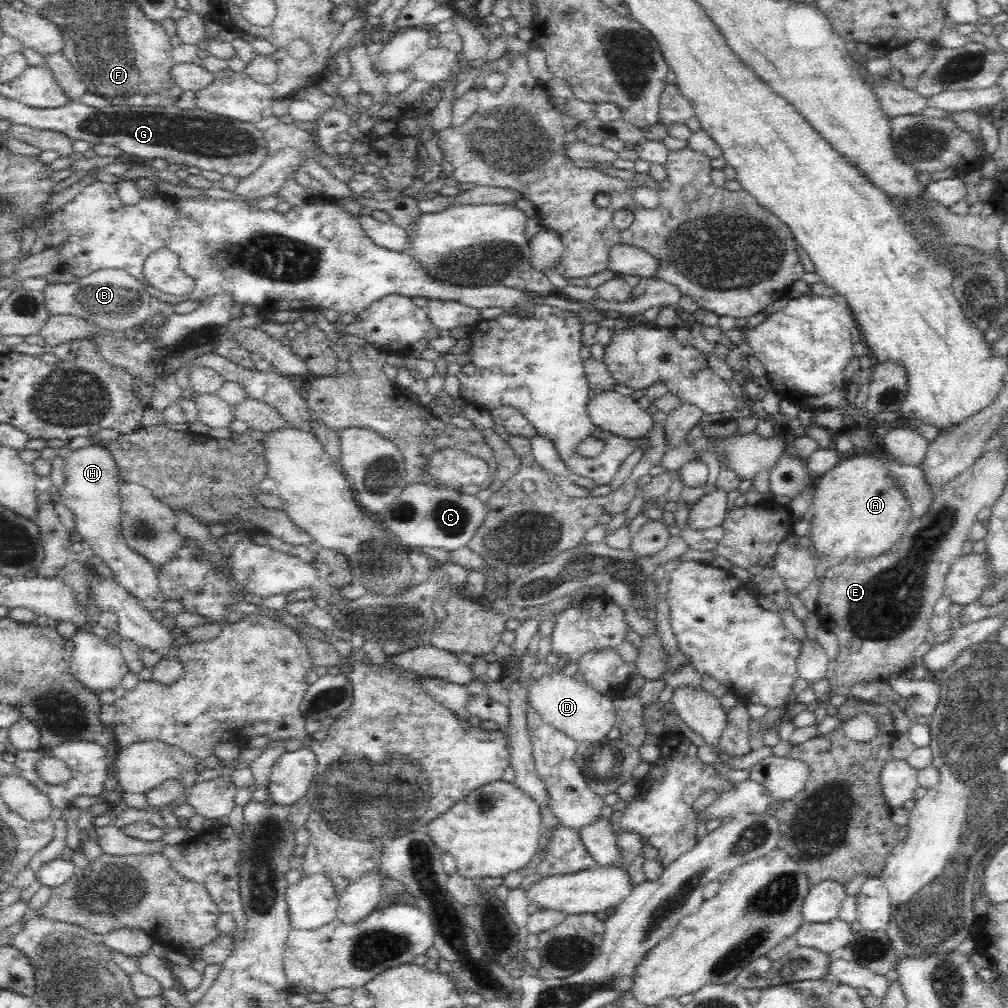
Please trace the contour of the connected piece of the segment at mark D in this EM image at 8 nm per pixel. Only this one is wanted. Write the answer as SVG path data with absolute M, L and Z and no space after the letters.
M560 673L548 674L540 678L529 691L528 704L539 712L544 722L562 731L576 744L588 743L607 746L608 733L615 727L616 711L613 702L591 688L585 682L577 682L572 677Z

